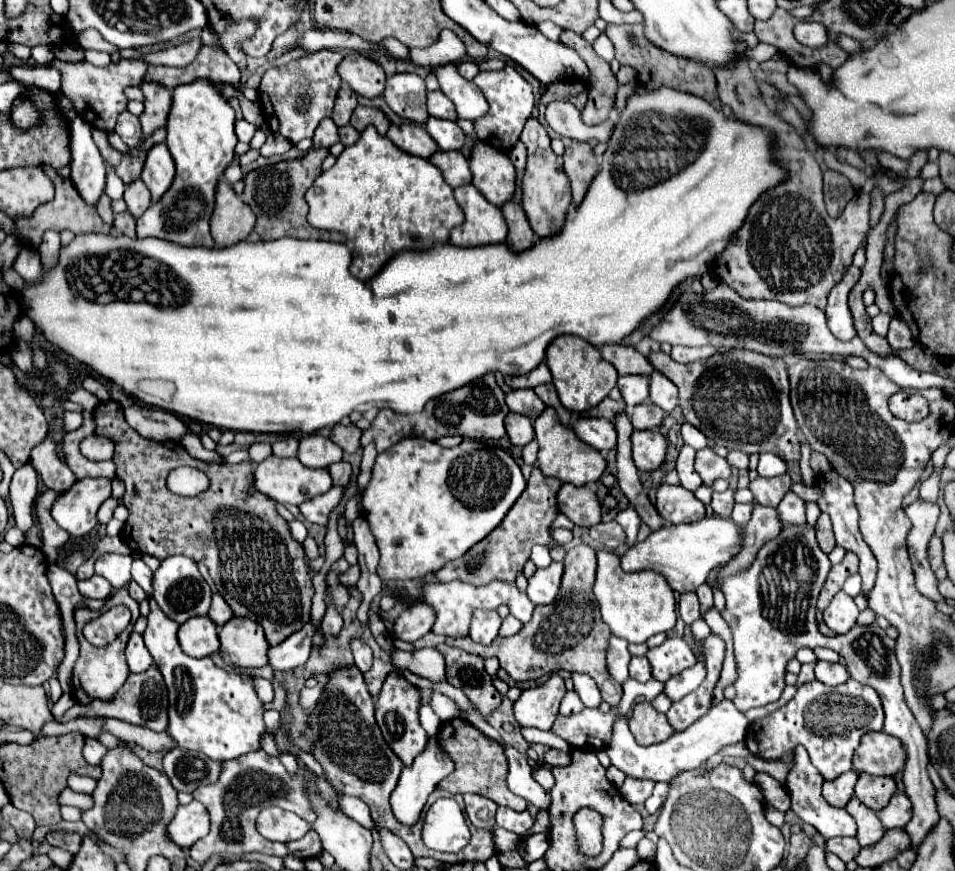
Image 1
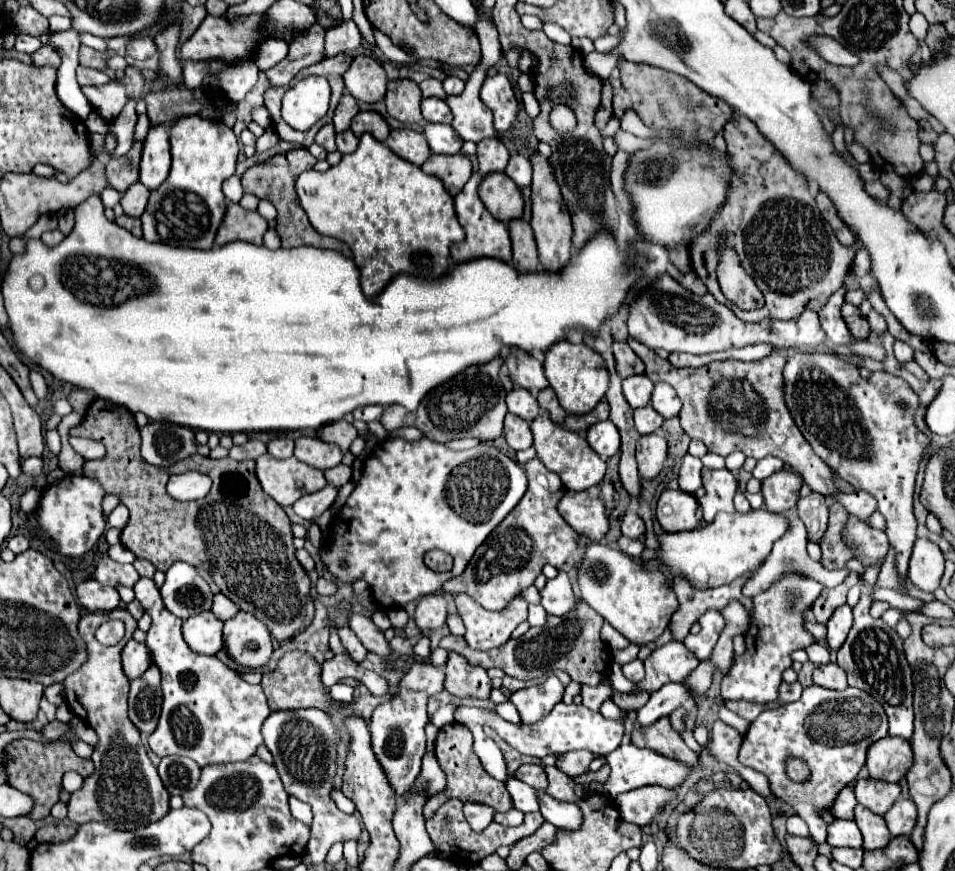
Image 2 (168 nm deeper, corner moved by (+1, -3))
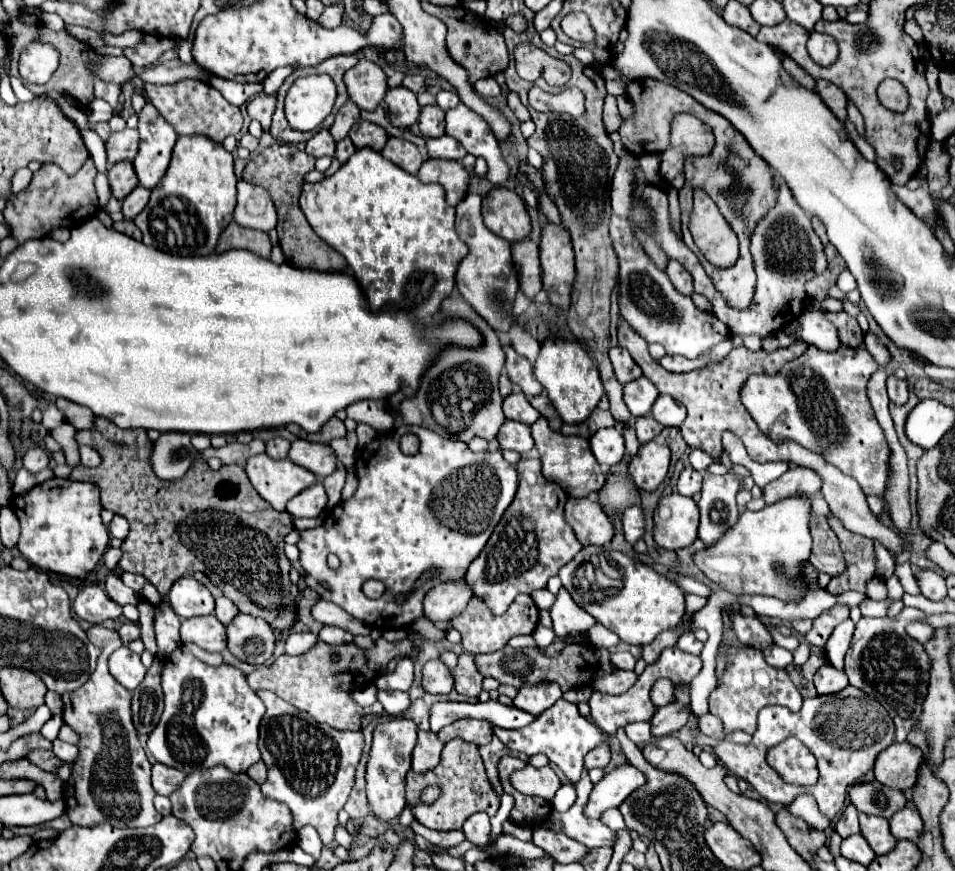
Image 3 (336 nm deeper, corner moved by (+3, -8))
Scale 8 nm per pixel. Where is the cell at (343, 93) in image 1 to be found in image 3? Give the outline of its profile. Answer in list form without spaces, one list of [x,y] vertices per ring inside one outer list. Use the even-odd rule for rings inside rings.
[[[352,101],[344,103],[344,107],[338,111],[336,121],[334,121],[332,129],[330,129],[330,133],[332,133],[334,141],[344,139],[344,137],[348,135],[350,127],[352,127],[352,125],[354,125],[358,119],[360,119],[360,109],[358,109],[358,107],[356,107]]]

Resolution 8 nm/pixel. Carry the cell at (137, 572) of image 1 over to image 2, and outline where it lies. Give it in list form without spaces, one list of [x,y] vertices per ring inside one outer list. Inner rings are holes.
[[[140,578],[134,584],[134,592],[144,612],[152,616],[146,646],[162,672],[164,702],[158,726],[148,740],[152,752],[160,758],[172,754],[186,756],[198,766],[244,762],[252,758],[262,744],[260,728],[270,714],[262,686],[244,682],[216,656],[202,656],[190,650],[180,632],[182,620],[166,610],[160,592],[150,578]]]

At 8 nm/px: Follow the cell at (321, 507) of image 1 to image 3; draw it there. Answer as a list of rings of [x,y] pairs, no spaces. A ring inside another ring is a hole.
[[[318,481],[316,485],[304,489],[294,499],[288,501],[288,513],[292,513],[292,517],[318,517],[324,511],[326,503],[328,495],[322,483]]]

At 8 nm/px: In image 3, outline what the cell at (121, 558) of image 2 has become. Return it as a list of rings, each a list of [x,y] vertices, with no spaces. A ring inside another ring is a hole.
[[[109,547],[103,556],[103,561],[109,569],[114,570],[121,557],[122,551],[120,548]]]

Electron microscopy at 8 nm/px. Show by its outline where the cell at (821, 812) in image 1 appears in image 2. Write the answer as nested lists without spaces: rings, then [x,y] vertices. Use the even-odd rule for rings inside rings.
[[[836,820],[828,824],[828,844],[838,848],[862,848],[862,834],[856,822]]]

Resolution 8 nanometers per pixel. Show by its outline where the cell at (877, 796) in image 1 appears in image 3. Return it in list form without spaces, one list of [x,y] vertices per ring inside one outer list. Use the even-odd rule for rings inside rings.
[[[878,781],[856,783],[850,789],[850,801],[856,805],[858,811],[880,815],[886,819],[890,819],[898,809],[906,805],[906,797],[900,791],[890,789]]]

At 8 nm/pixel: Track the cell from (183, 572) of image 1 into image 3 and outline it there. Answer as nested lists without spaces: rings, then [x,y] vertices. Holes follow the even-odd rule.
[[[194,577],[176,579],[168,593],[168,601],[180,619],[210,615],[214,611],[214,599],[210,591]]]

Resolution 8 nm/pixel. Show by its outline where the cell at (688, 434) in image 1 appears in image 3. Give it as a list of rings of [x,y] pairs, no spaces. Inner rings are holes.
[[[692,449],[690,453],[690,463],[696,471],[704,471],[708,465],[712,465],[712,457],[706,453],[706,451],[700,451],[700,449]]]

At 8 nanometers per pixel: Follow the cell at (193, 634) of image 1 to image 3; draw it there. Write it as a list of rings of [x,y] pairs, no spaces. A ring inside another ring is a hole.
[[[190,617],[180,625],[182,643],[194,643],[208,653],[220,653],[226,649],[226,627],[214,617]]]

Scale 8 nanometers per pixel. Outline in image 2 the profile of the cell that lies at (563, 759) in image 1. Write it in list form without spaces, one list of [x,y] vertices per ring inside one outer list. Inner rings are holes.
[[[576,750],[576,752],[570,752],[570,754],[564,754],[560,760],[558,760],[558,768],[568,774],[568,776],[582,776],[588,772],[588,766],[590,762],[594,760],[596,756],[590,752],[590,750]]]

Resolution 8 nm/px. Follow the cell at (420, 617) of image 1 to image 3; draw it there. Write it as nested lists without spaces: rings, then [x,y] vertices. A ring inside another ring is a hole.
[[[464,581],[440,583],[424,597],[424,617],[432,623],[450,621],[464,611],[468,599],[472,599],[472,589]]]

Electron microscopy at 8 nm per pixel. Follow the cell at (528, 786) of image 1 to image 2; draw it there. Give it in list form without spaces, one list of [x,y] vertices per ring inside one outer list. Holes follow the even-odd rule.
[[[544,790],[540,792],[538,802],[540,802],[540,812],[546,818],[546,822],[554,824],[556,828],[578,830],[582,826],[582,810],[578,804],[554,800],[554,798],[546,796]]]

